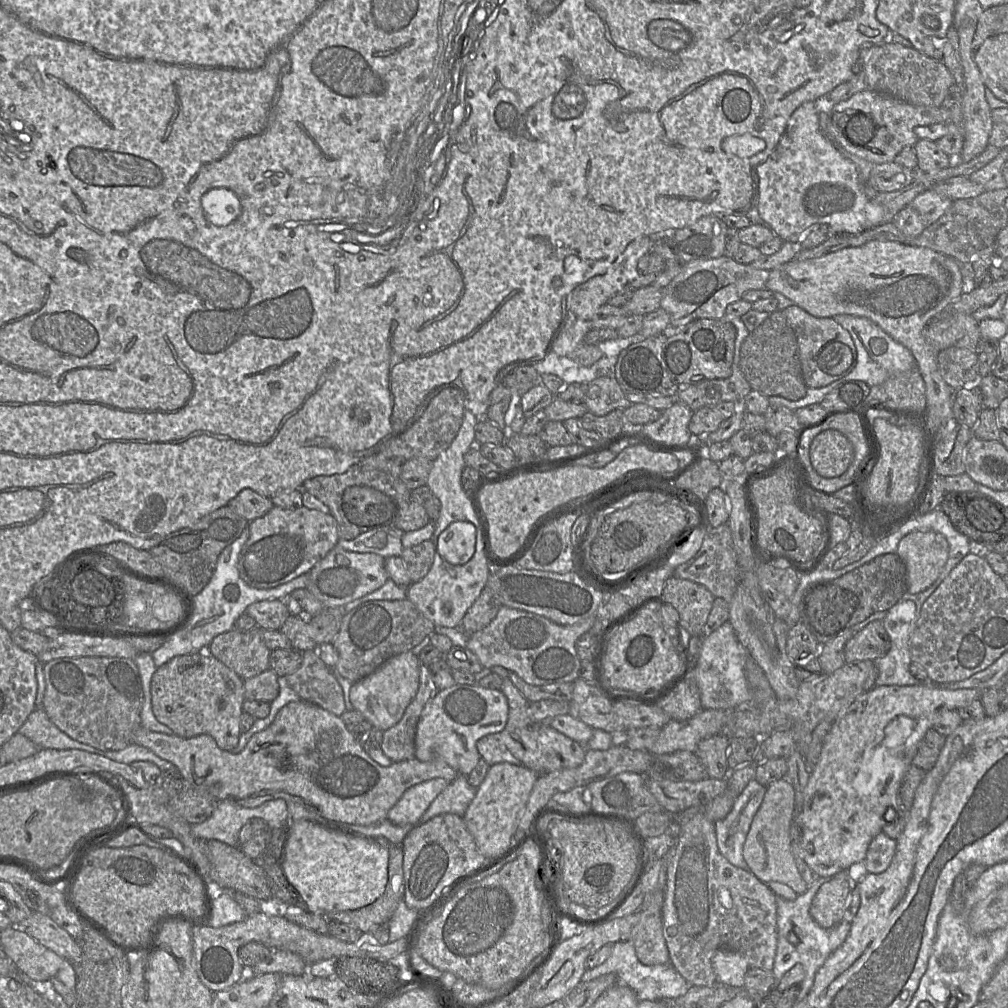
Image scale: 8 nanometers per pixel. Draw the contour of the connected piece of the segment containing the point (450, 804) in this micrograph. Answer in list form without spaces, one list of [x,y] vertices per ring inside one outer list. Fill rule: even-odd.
[[[458,775],[432,801],[418,825],[440,814],[451,813],[463,817],[469,804],[474,799],[476,791],[477,788],[468,783],[467,776]]]

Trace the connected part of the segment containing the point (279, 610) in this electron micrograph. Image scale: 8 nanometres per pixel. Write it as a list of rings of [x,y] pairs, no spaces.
[[[263,600],[249,605],[246,614],[251,616],[263,630],[279,630],[292,613],[292,604],[287,600]]]

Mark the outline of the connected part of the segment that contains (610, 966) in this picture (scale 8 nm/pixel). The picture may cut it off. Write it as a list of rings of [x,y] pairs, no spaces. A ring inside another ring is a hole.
[[[619,941],[612,945],[610,957],[601,965],[587,969],[581,981],[588,982],[602,975],[614,973],[618,978],[617,985],[632,989],[639,1001],[659,1001],[663,999],[677,999],[687,993],[690,985],[682,975],[670,964],[644,965],[638,959],[635,948],[630,941]]]

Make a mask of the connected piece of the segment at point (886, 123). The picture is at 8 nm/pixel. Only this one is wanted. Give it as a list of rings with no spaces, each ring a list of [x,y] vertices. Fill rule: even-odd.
[[[864,89],[831,106],[827,131],[846,151],[876,165],[892,162],[904,147],[913,147],[919,139],[914,132],[916,126],[949,123],[950,115],[950,110],[942,106],[912,105],[890,95]]]

